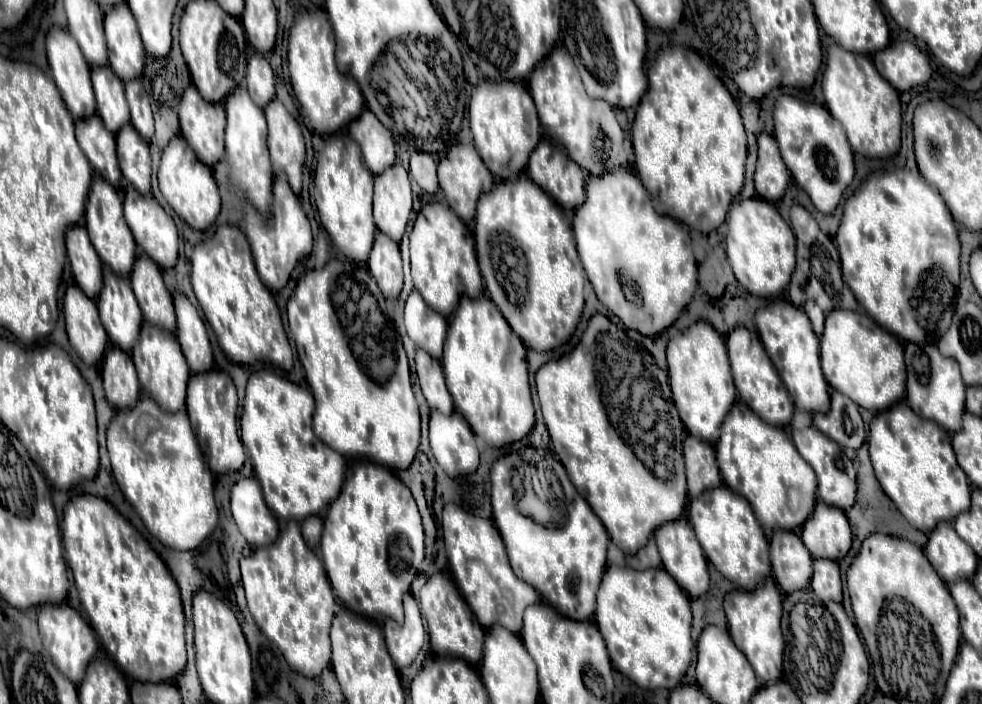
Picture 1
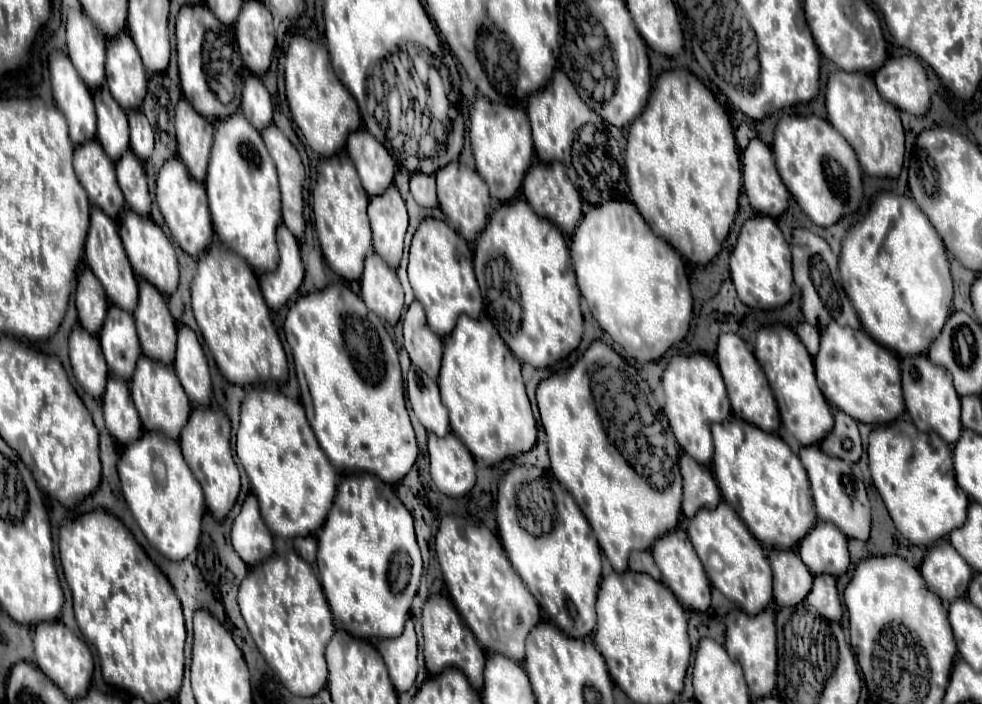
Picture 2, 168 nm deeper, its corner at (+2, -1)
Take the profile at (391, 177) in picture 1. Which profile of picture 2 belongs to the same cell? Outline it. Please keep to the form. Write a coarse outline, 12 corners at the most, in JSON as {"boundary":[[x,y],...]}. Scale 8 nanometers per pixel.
{"boundary":[[397,185],[369,201],[375,251],[399,267],[407,207]]}

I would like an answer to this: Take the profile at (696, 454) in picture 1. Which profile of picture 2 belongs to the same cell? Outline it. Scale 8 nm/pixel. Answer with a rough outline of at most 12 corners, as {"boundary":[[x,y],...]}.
{"boundary":[[685,451],[683,513],[715,507],[721,501],[713,471]]}

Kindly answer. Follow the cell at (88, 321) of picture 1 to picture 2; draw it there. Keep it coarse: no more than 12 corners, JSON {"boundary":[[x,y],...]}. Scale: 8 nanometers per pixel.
{"boundary":[[81,325],[69,357],[81,387],[103,397],[109,369],[99,337]]}

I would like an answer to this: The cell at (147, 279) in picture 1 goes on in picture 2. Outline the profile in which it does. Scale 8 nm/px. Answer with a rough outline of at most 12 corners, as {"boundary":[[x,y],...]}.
{"boundary":[[139,279],[133,317],[143,353],[171,365],[177,325],[165,295]]}

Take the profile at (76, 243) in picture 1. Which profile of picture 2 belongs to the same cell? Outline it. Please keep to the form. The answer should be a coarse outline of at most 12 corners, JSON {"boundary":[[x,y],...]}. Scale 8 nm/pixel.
{"boundary":[[91,269],[77,271],[79,323],[99,333],[107,297]]}

